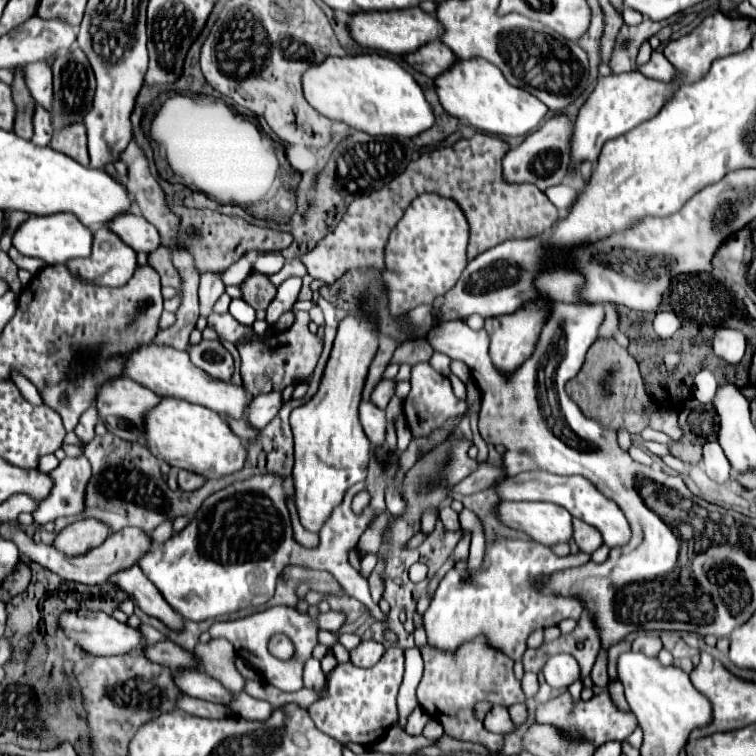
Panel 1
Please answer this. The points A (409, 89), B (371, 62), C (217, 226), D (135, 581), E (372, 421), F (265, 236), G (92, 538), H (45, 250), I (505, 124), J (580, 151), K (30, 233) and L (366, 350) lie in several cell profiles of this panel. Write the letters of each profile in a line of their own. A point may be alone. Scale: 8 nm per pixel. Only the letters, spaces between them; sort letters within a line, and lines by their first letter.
A B
C F
D
E
G
H K
I
J
L

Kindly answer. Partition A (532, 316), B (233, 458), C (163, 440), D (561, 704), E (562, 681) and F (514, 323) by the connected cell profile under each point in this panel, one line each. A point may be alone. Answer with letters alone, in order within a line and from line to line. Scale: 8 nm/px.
A F
B C
D
E

